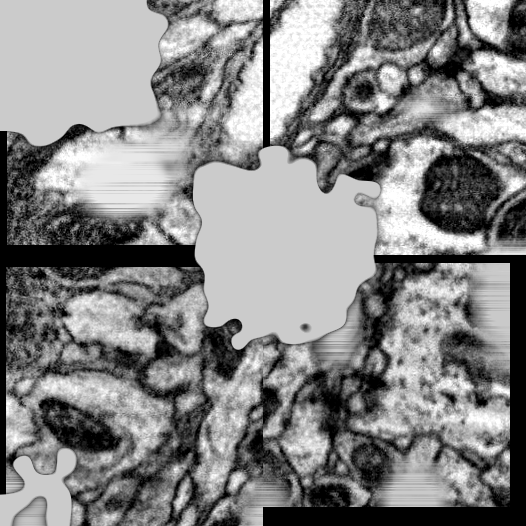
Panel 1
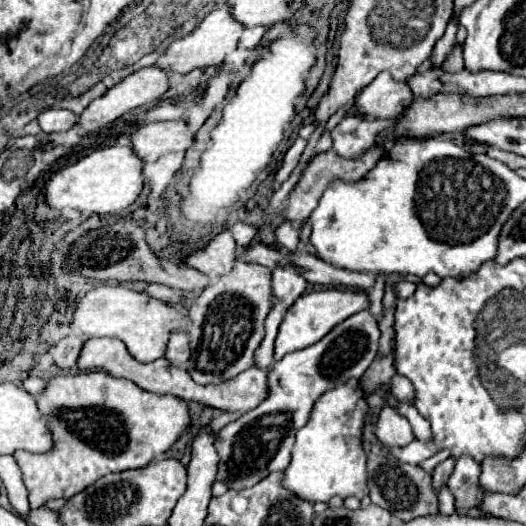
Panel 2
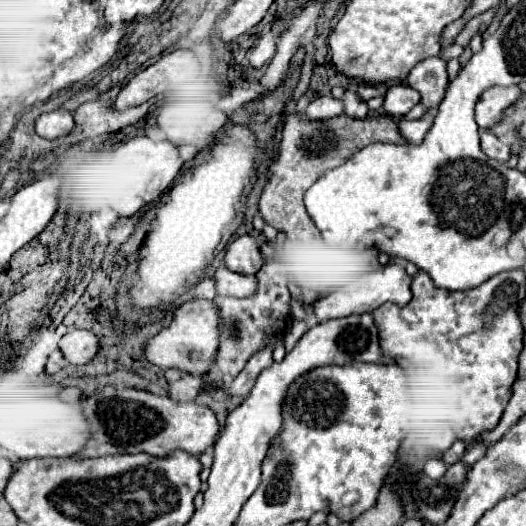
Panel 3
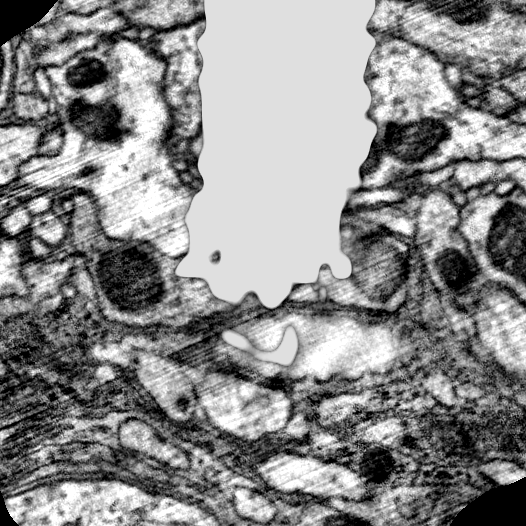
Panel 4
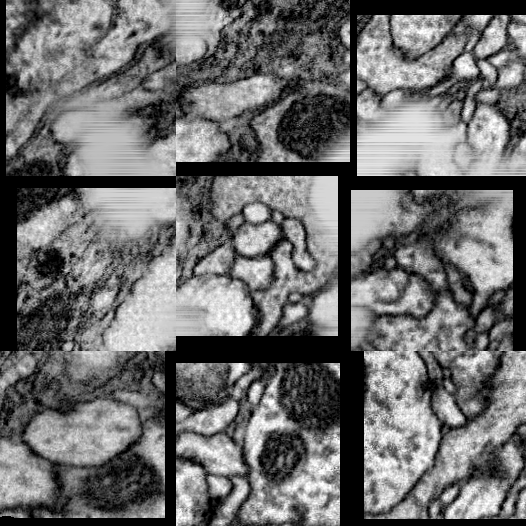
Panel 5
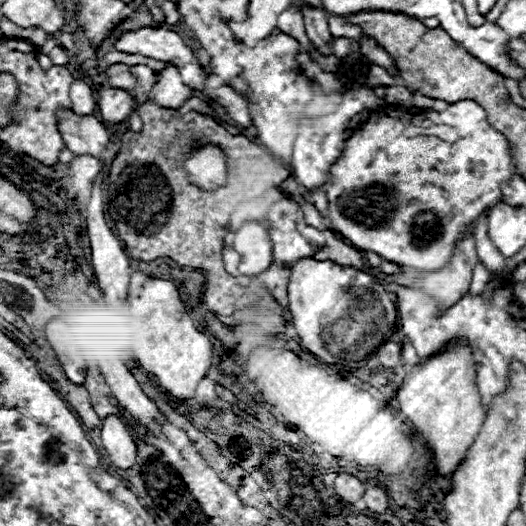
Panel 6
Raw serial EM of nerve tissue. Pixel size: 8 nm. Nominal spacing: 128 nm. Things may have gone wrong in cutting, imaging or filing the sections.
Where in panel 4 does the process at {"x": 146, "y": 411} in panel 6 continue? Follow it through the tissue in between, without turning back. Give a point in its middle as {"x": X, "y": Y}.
{"x": 288, "y": 472}

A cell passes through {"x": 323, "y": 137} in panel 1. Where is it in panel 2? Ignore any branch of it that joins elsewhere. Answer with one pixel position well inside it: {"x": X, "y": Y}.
{"x": 350, "y": 139}

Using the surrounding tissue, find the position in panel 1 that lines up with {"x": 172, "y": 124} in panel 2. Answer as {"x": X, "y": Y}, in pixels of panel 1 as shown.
{"x": 178, "y": 105}

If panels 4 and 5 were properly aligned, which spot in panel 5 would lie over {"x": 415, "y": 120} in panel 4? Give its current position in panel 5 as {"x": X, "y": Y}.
{"x": 293, "y": 480}

